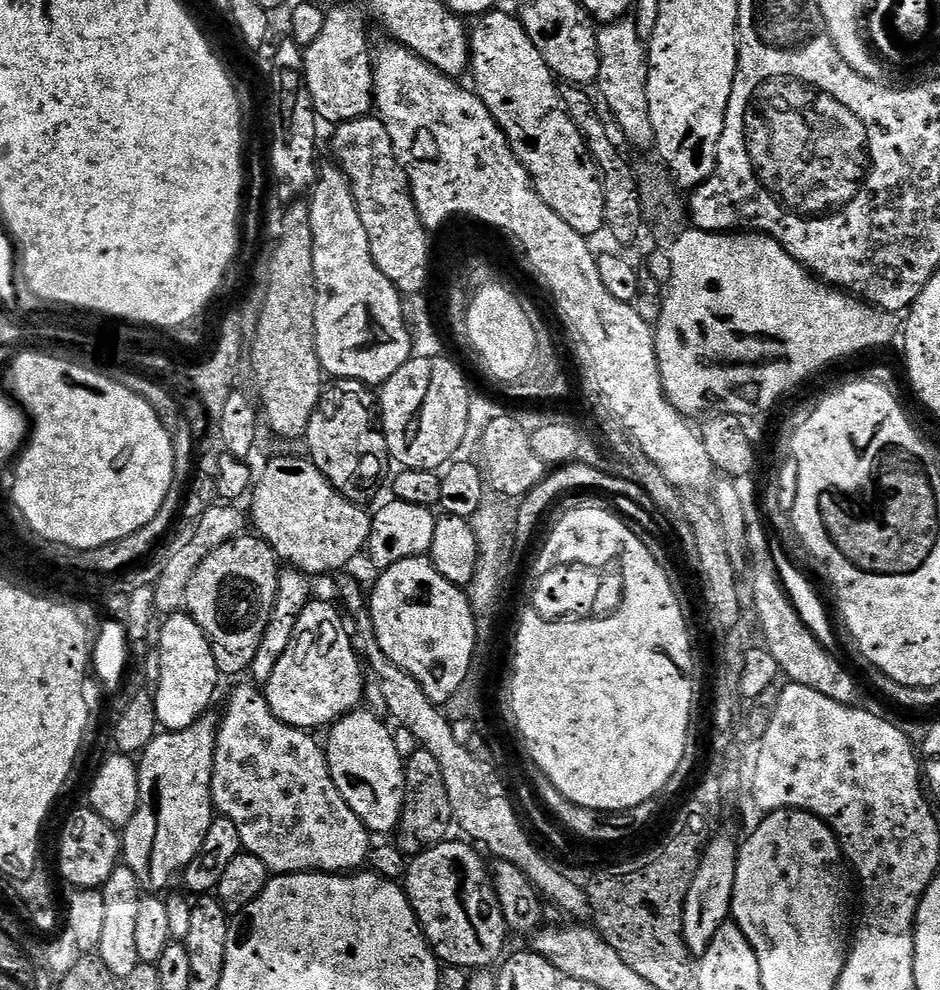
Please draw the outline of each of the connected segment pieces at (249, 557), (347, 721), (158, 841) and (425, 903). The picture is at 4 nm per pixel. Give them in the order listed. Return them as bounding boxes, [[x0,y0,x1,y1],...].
[[185,534,282,675],[326,710,410,834],[147,723,218,888],[406,838,510,968]]

